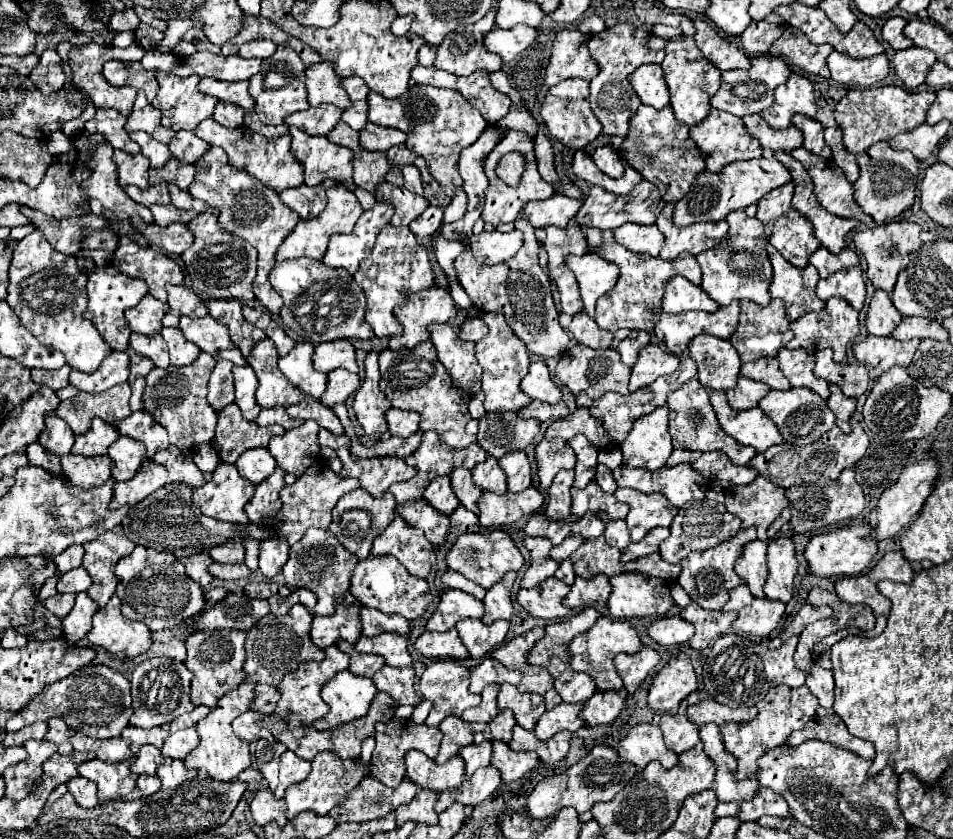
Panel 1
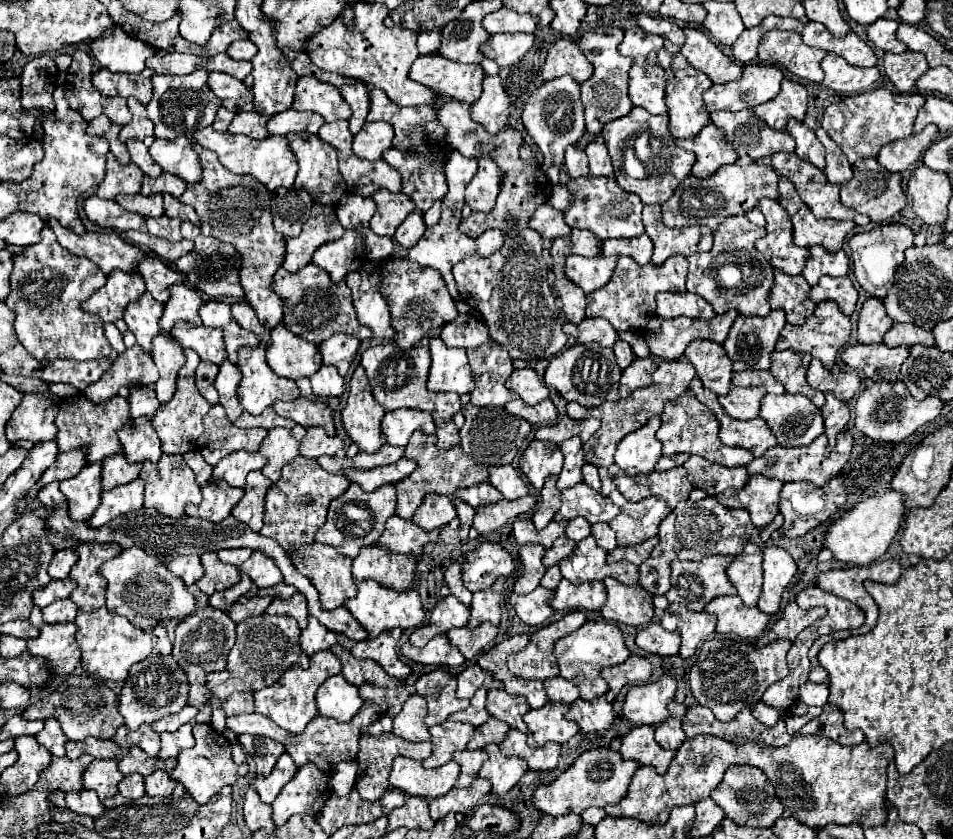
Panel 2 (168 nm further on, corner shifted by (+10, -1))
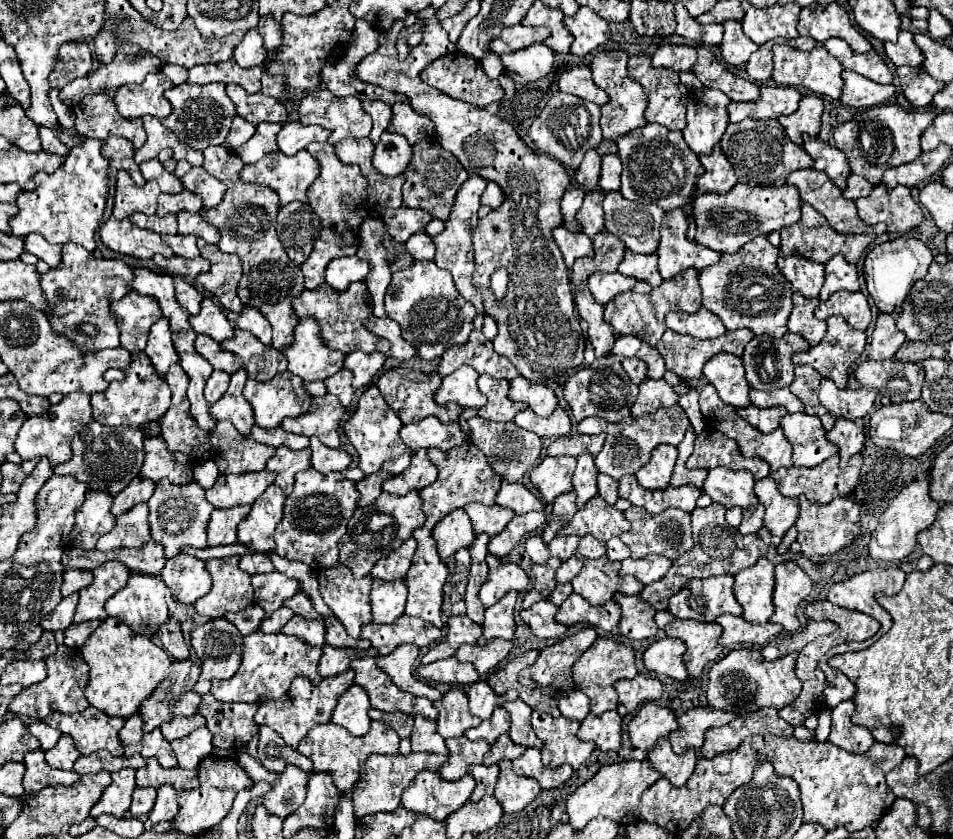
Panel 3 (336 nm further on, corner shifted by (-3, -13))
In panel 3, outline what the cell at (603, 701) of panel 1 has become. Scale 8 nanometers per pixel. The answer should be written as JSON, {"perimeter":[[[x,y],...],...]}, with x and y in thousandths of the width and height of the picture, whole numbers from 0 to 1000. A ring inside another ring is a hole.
{"perimeter":[[[641,846],[631,853],[618,849],[616,856],[610,861],[605,877],[608,882],[624,884],[629,894],[650,894],[652,877],[654,877],[650,849]]]}

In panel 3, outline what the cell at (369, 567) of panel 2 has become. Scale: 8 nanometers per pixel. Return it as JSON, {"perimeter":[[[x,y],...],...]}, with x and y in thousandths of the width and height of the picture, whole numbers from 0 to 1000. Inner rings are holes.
{"perimeter":[[[396,691],[389,701],[389,725],[391,725],[391,741],[410,744],[425,729],[427,715],[427,696],[425,691]]]}

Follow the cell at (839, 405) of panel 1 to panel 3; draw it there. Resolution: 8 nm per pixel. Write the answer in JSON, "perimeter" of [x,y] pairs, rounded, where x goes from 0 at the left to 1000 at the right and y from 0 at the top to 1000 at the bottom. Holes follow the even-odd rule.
{"perimeter":[[[878,498],[876,508],[868,515],[868,522],[880,534],[880,544],[885,553],[889,553],[889,548],[908,532],[908,510],[903,503]]]}

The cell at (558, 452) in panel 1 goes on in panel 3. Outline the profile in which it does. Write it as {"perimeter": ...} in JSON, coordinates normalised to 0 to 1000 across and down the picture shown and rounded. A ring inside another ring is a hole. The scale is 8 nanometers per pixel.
{"perimeter":[[[574,544],[566,555],[557,560],[557,574],[574,598],[580,598],[587,589],[601,584],[599,572],[603,553],[605,551],[601,544],[589,544],[589,546]]]}

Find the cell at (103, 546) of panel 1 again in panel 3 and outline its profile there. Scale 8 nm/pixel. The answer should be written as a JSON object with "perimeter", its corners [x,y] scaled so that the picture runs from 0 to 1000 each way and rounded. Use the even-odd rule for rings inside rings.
{"perimeter":[[[108,670],[98,679],[100,691],[95,698],[87,701],[83,708],[83,720],[77,741],[91,741],[91,739],[110,739],[110,718],[125,706],[135,691],[135,677],[127,670]]]}

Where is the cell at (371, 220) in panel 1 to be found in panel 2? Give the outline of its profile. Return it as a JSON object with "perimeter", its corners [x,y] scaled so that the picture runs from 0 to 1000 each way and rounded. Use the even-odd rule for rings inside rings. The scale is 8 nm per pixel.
{"perimeter":[[[363,274],[357,286],[338,291],[327,305],[327,315],[342,322],[350,336],[378,319],[382,312],[382,288],[374,274]]]}

